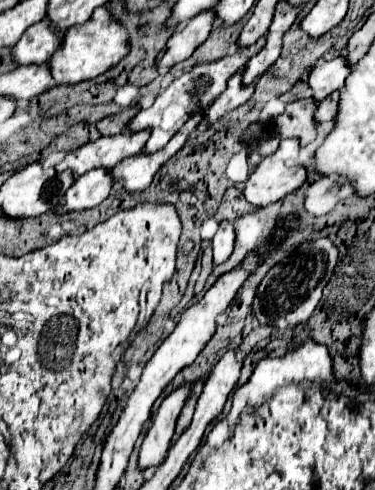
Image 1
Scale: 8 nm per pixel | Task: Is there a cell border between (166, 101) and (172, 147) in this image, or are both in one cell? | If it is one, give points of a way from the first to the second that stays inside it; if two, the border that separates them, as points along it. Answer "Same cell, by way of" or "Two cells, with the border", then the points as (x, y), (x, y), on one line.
Two cells, with the border (142, 153), (158, 152), (158, 150), (161, 150), (170, 142), (174, 134), (192, 116), (201, 115)

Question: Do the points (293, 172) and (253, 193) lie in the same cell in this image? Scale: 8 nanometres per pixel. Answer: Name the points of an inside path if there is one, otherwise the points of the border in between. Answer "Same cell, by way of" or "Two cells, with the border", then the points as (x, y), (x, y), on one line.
Same cell, by way of (273, 180)

